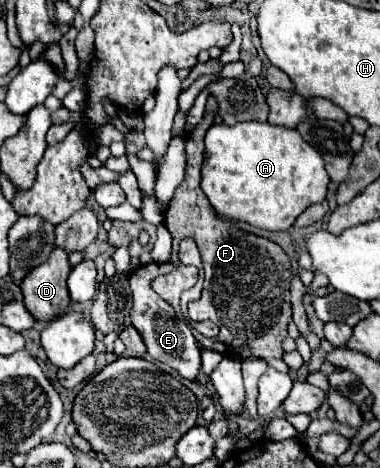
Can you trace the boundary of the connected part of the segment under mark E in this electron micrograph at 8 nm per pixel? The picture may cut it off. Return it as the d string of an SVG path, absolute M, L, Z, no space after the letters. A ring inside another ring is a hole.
M149 263L149 265L141 265L139 269L133 271L133 275L129 279L131 281L131 293L133 293L131 323L141 333L141 337L147 345L147 353L155 361L167 363L185 379L195 379L199 373L199 365L201 365L201 349L199 349L189 325L185 321L177 319L171 305L167 305L167 301L159 299L157 293L153 293L153 289L151 289L151 281L159 275L169 273L171 269L173 269L171 263Z

